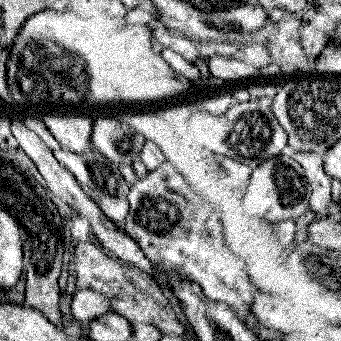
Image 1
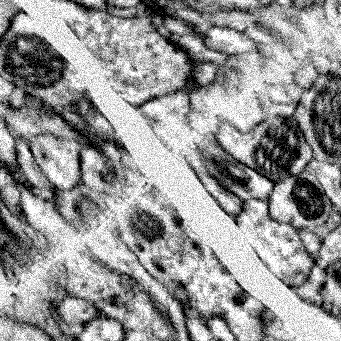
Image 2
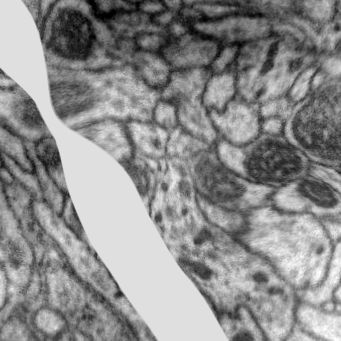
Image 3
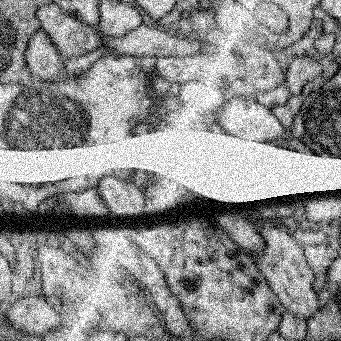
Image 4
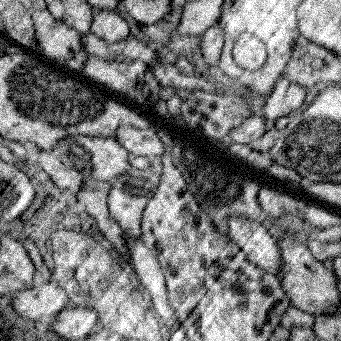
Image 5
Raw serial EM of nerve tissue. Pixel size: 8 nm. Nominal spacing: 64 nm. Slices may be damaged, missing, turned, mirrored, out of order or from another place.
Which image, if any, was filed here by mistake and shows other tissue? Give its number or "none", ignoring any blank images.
none

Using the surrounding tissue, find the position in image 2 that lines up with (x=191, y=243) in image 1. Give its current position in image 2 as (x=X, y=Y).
(x=183, y=255)

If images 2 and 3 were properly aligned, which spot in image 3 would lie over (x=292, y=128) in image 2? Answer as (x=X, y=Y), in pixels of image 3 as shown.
(x=279, y=141)

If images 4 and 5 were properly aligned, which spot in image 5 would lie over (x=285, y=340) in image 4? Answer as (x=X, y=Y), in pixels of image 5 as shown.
(x=292, y=333)

